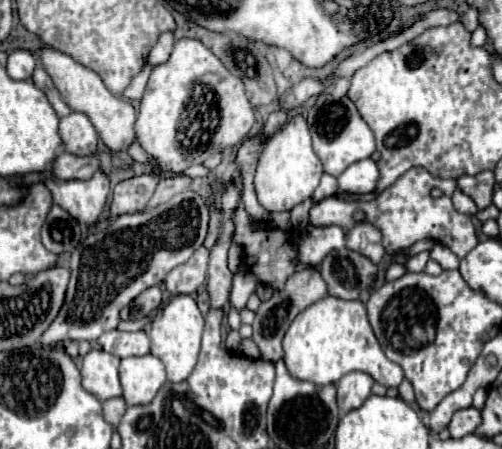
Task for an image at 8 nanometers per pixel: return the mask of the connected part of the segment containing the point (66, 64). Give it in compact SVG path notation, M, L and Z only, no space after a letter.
M46 47L46 49L40 51L40 59L42 59L44 69L52 77L54 85L62 93L64 101L68 103L68 107L72 111L82 111L82 113L88 115L88 119L92 121L94 129L98 131L98 135L102 137L104 145L110 151L126 151L128 145L132 145L136 141L136 133L134 133L136 109L134 109L134 105L128 99L122 99L120 95L110 93L106 89L106 85L102 83L102 79L92 69L76 63L70 55L66 55L62 51Z

